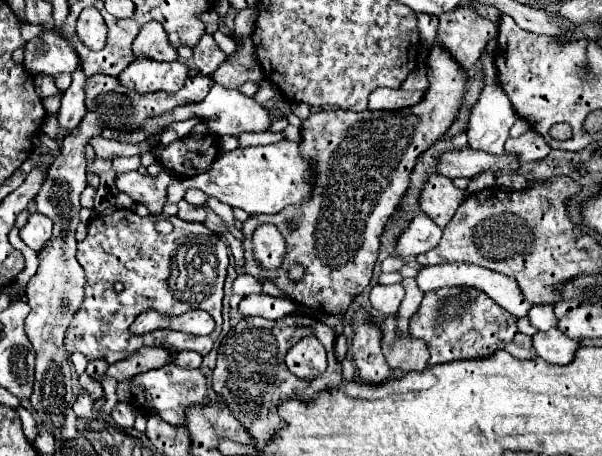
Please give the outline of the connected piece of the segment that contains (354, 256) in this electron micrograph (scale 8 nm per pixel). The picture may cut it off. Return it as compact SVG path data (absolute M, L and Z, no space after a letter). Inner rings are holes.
M432 48L428 56L428 80L430 88L424 94L424 100L412 108L404 108L398 112L352 112L352 110L320 110L316 114L310 114L306 120L302 120L302 142L300 142L300 154L304 160L310 162L312 166L312 196L302 202L284 208L284 212L276 216L254 216L248 222L244 222L242 232L246 236L244 240L244 254L246 254L246 274L256 276L258 280L266 278L272 280L286 296L290 296L294 302L304 304L312 310L326 312L326 314L346 314L350 304L358 294L364 292L368 286L374 264L378 260L378 248L380 248L380 234L384 232L384 226L390 218L390 212L394 212L408 190L410 184L410 174L416 164L416 158L426 152L438 138L446 134L450 128L458 108L460 100L464 94L464 82L466 82L466 72L452 62L452 56L444 48ZM294 220L298 228L294 232L288 230L286 222ZM260 224L274 224L280 234L286 238L286 256L282 266L276 272L266 272L262 270L252 252L252 234ZM292 264L304 264L306 276L302 282L294 284L288 278L288 268Z

